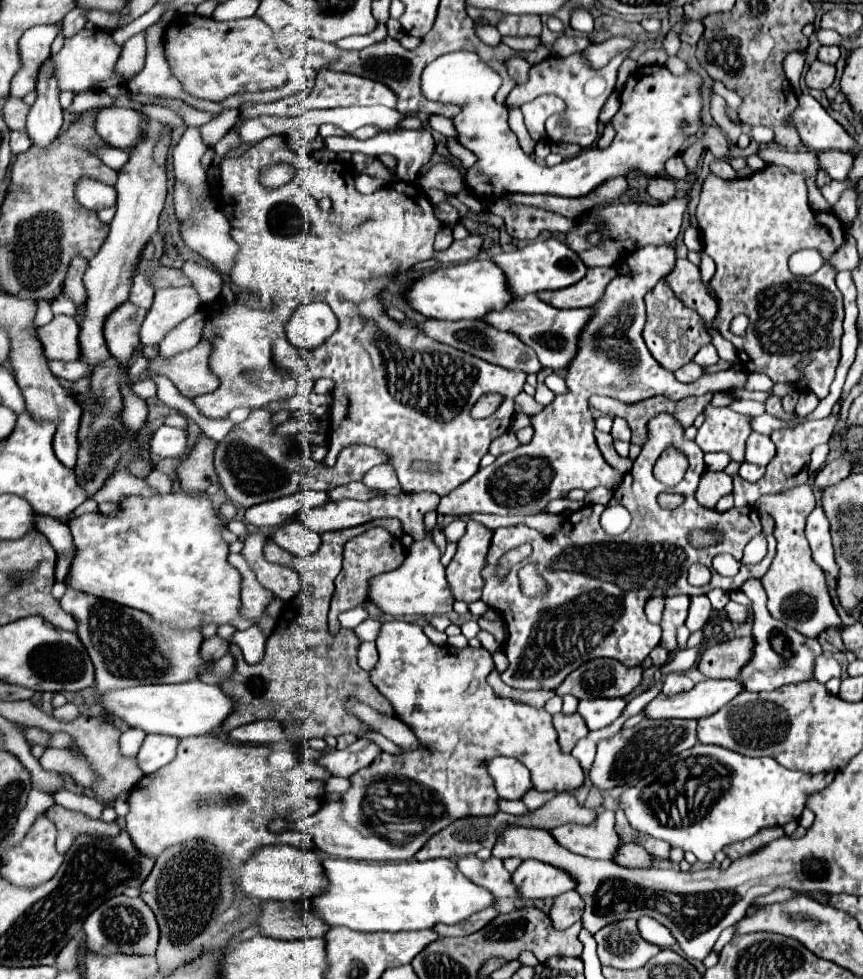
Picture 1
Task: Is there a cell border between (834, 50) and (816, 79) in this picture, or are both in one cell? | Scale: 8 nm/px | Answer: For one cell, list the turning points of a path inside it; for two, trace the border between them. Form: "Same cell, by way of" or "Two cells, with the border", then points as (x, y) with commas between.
Two cells, with the border (818, 58), (821, 61), (824, 61), (825, 63), (835, 65)

